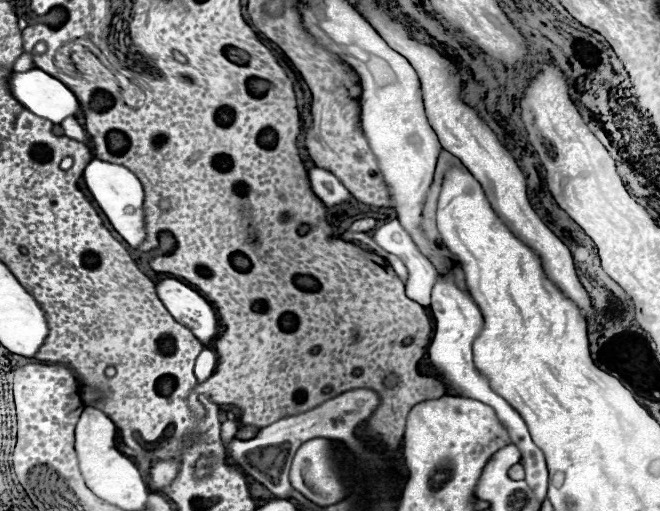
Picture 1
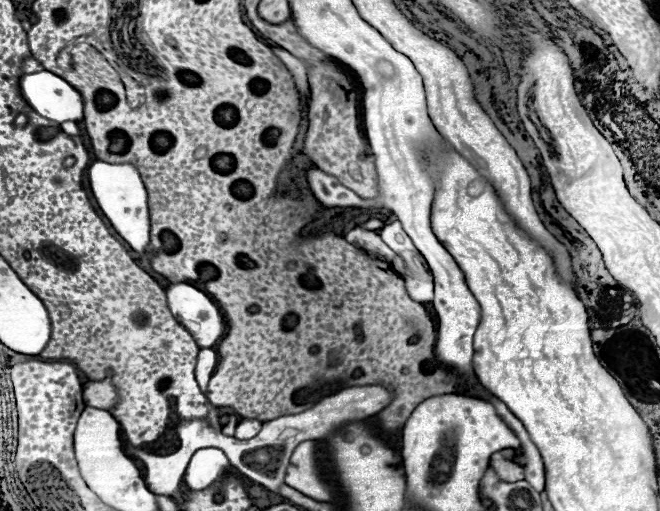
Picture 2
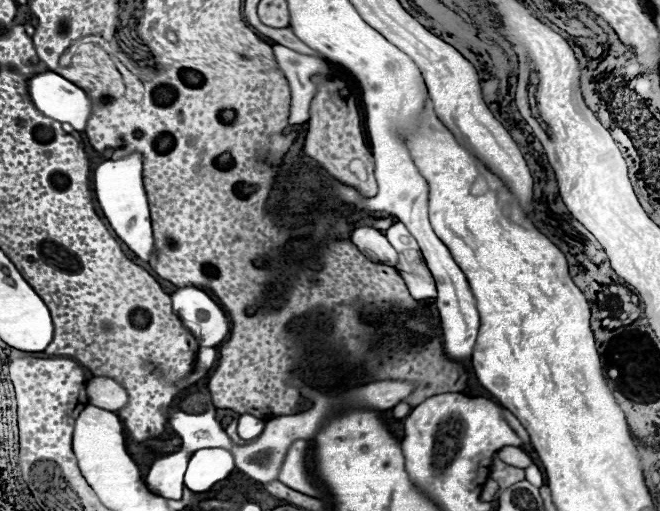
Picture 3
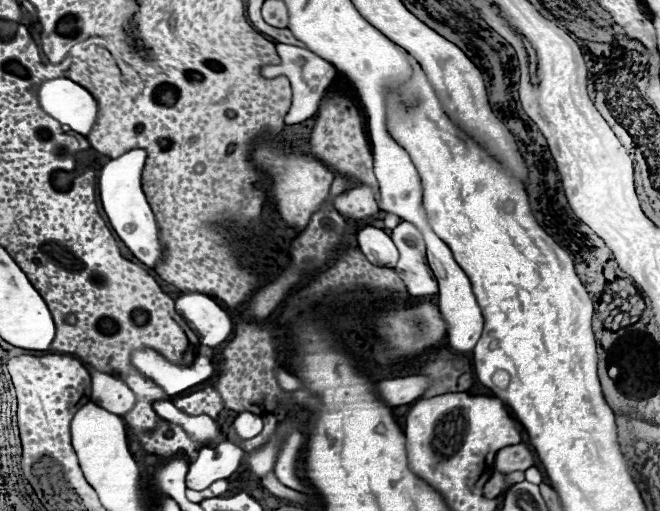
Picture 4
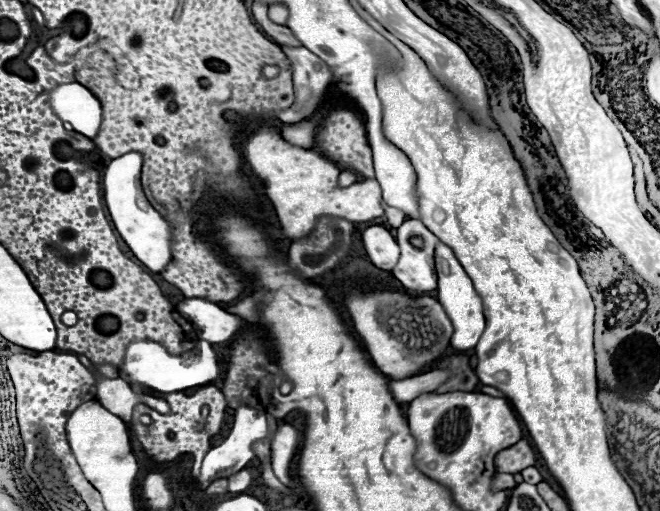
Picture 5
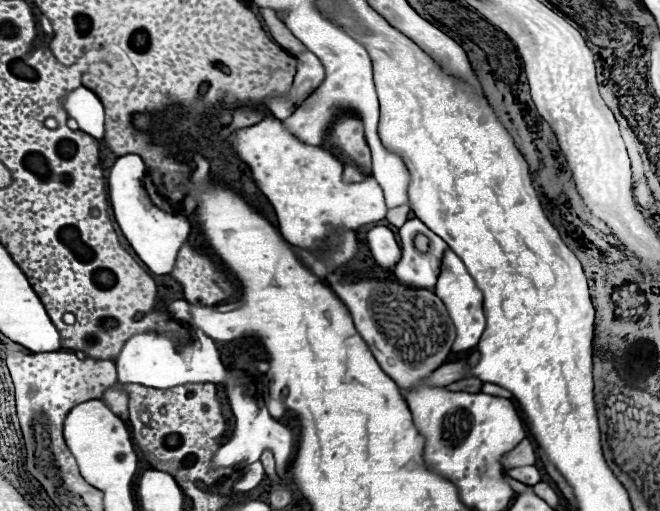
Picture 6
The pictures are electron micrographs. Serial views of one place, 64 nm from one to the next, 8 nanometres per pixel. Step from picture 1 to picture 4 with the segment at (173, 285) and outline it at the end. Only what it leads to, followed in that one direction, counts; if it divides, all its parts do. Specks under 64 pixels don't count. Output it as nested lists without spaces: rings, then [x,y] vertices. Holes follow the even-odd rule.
[[[182,293],[176,300],[176,312],[190,324],[204,346],[222,344],[234,330],[234,320],[210,297],[200,293]]]

